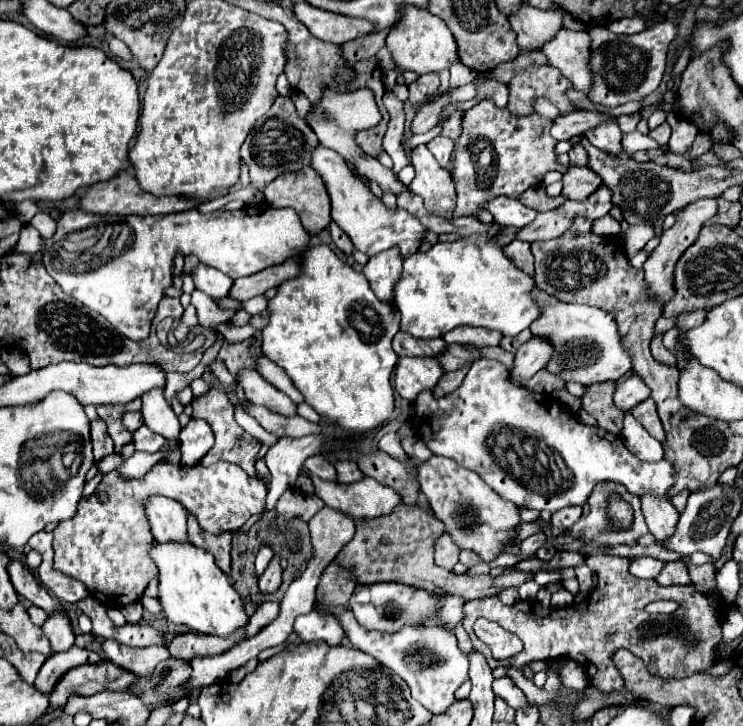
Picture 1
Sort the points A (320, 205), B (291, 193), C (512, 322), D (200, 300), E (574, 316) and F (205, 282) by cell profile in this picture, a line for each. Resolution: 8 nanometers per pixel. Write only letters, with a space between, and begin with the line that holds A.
A B
C
D
E
F

